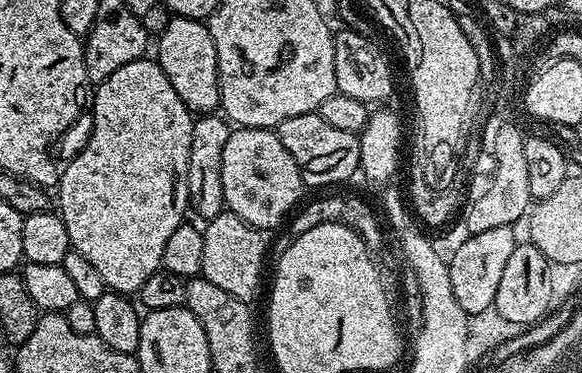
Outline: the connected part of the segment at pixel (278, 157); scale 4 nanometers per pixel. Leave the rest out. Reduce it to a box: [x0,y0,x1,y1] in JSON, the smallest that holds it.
[222,126,305,230]

